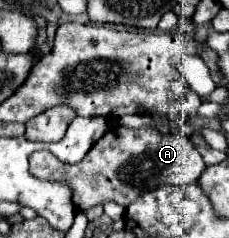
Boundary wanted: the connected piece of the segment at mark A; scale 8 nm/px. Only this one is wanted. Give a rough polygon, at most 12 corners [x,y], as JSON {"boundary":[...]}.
{"boundary":[[109,130],[79,164],[29,156],[65,180],[81,210],[127,208],[163,184],[195,184],[205,162],[187,134]]}

